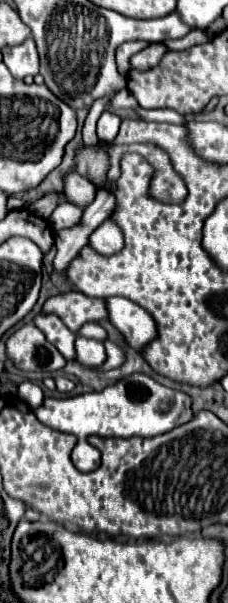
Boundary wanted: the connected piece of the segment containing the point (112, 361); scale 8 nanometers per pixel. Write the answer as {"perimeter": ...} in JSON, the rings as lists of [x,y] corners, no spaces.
{"perimeter":[[[108,339],[104,342],[104,346],[105,348],[108,348],[107,361],[105,361],[103,367],[97,367],[97,371],[107,371],[107,369],[114,369],[119,367],[119,365],[123,365],[125,355],[123,355],[121,348]]]}

